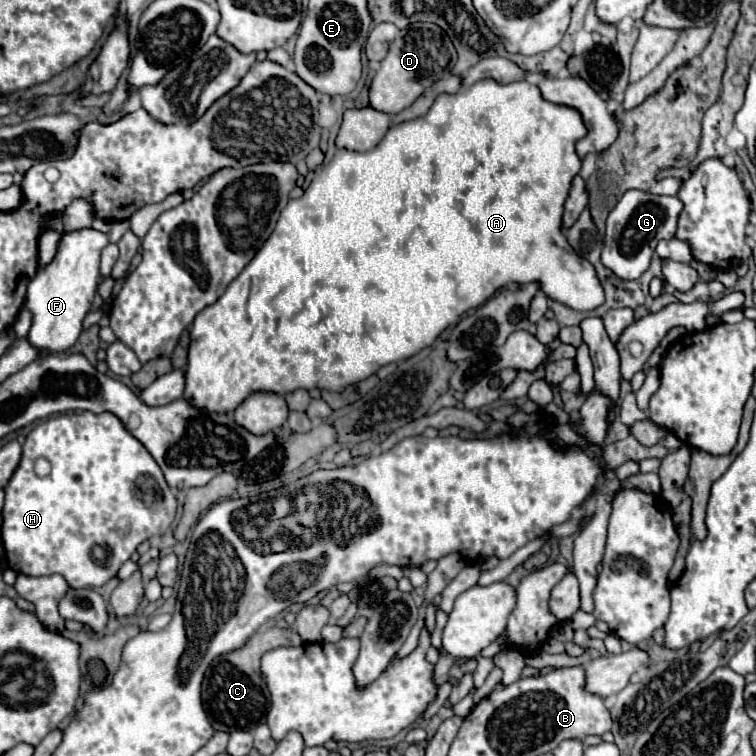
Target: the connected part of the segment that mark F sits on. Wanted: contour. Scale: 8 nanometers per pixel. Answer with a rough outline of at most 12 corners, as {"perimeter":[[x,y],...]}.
{"perimeter":[[64,233],[28,285],[28,343],[68,351],[98,287],[108,235]]}

